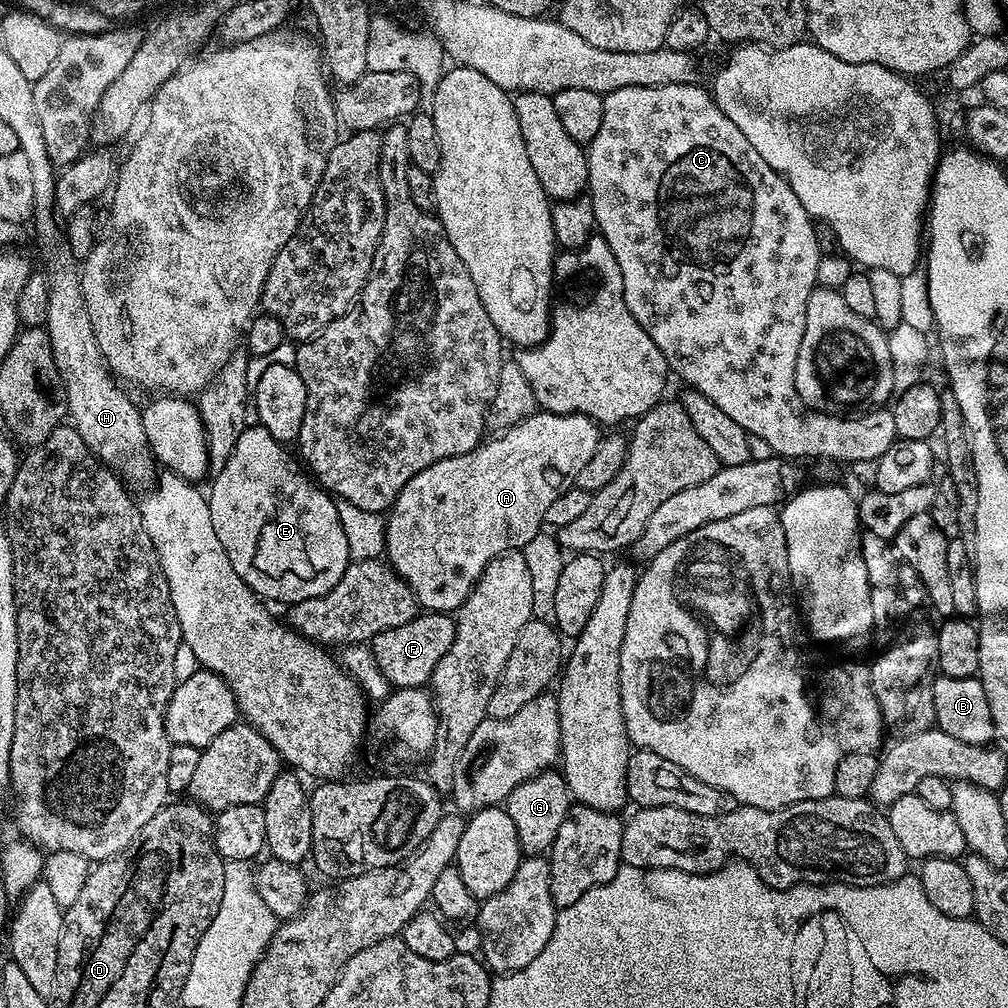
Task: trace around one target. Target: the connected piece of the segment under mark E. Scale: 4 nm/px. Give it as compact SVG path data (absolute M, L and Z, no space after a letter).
M259 426L245 427L230 458L222 470L215 473L216 481L207 498L214 534L218 534L218 542L222 542L222 550L226 550L226 558L230 558L230 566L234 566L238 578L265 601L277 600L283 606L291 606L332 590L348 569L350 557L336 500L305 471L301 461L284 448L287 447L272 437L270 430Z

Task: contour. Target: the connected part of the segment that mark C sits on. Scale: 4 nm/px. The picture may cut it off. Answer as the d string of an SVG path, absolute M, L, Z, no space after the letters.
M699 83L671 84L670 86L622 86L622 90L614 90L607 93L604 96L602 126L598 126L598 134L594 134L594 138L586 145L588 154L588 186L586 192L592 201L592 213L596 219L599 235L603 236L605 242L610 246L610 250L618 262L618 270L622 270L622 286L624 287L626 306L630 310L630 314L634 314L638 326L642 326L642 330L646 330L646 334L650 334L650 338L654 338L654 346L658 346L658 350L662 350L662 358L666 358L669 369L675 375L677 372L685 380L683 383L687 387L698 390L707 400L714 402L714 406L718 406L718 410L722 410L728 417L734 418L734 422L738 422L738 426L742 426L742 430L746 430L749 436L757 436L766 441L772 453L777 457L787 458L792 462L804 460L807 456L822 456L826 460L841 460L844 464L860 464L863 460L875 462L880 459L882 454L886 454L886 450L890 450L890 446L898 438L891 407L881 406L859 414L816 412L813 408L808 408L804 405L796 389L796 359L798 358L798 346L802 342L802 334L806 330L806 302L810 298L812 289L817 287L818 262L822 255L820 244L816 241L817 225L802 206L802 202L798 202L798 194L794 194L794 190L790 190L790 186L783 176L768 165L766 158L762 158L762 154L758 154L758 150L754 150L754 146L750 146L750 142L746 142L746 134L742 134L742 130L738 130L738 126L734 126L734 122L730 122L730 118L726 118L726 114L722 114L722 110L718 110L718 106L715 100L712 99L711 93L705 87L704 89L700 87Z

